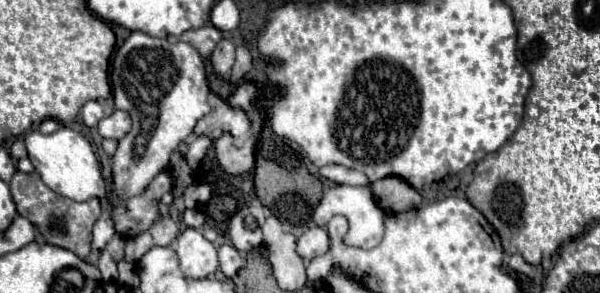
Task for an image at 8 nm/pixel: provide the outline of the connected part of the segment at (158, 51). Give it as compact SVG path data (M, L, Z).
M131 32L131 36L117 50L111 66L111 84L115 108L127 110L133 118L131 132L119 140L115 154L111 156L113 186L101 216L93 226L93 250L103 250L113 238L113 206L143 194L149 182L169 166L173 150L193 132L199 118L209 114L209 86L205 76L205 64L201 54L185 42L167 42L165 38L153 38L145 32Z

